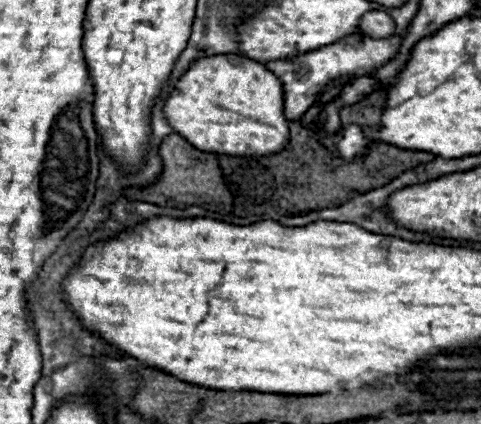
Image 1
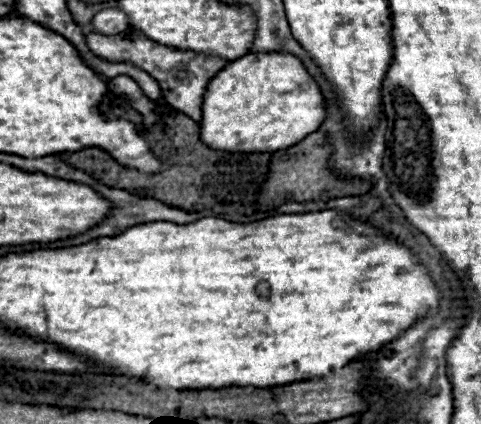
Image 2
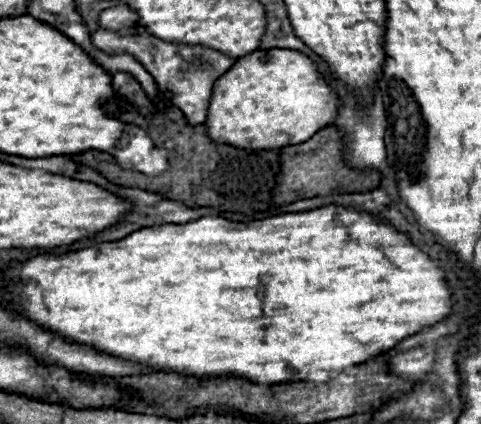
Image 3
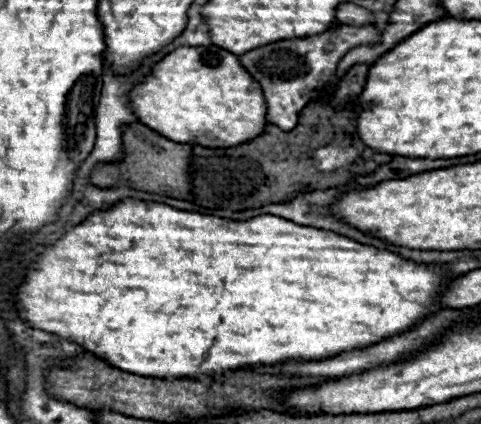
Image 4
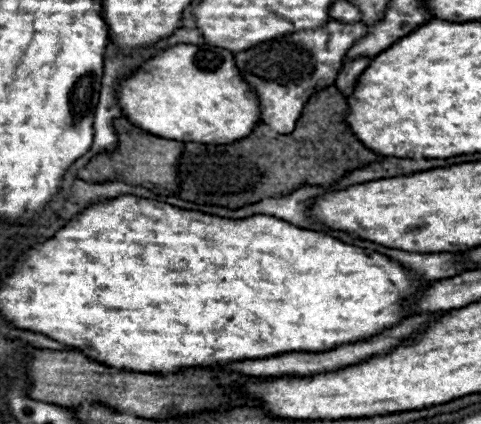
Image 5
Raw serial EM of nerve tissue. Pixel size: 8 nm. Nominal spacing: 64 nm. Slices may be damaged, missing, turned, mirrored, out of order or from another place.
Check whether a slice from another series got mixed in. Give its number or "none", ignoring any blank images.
none

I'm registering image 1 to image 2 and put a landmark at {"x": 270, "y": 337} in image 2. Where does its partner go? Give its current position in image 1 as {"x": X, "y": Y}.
{"x": 210, "y": 337}

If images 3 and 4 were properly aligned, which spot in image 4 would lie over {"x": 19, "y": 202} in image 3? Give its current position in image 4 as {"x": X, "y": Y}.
{"x": 461, "y": 202}

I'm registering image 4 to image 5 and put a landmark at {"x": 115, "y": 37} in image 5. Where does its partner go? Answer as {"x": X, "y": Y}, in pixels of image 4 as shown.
{"x": 115, "y": 37}

